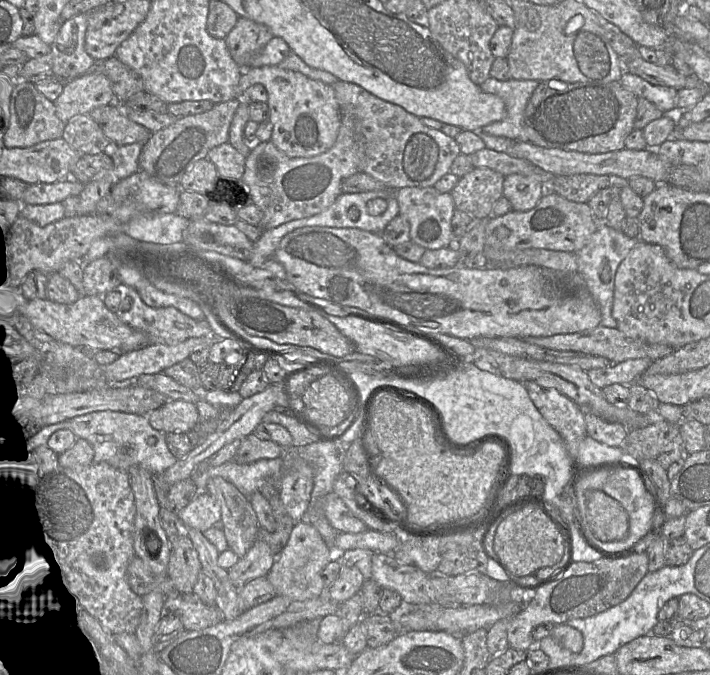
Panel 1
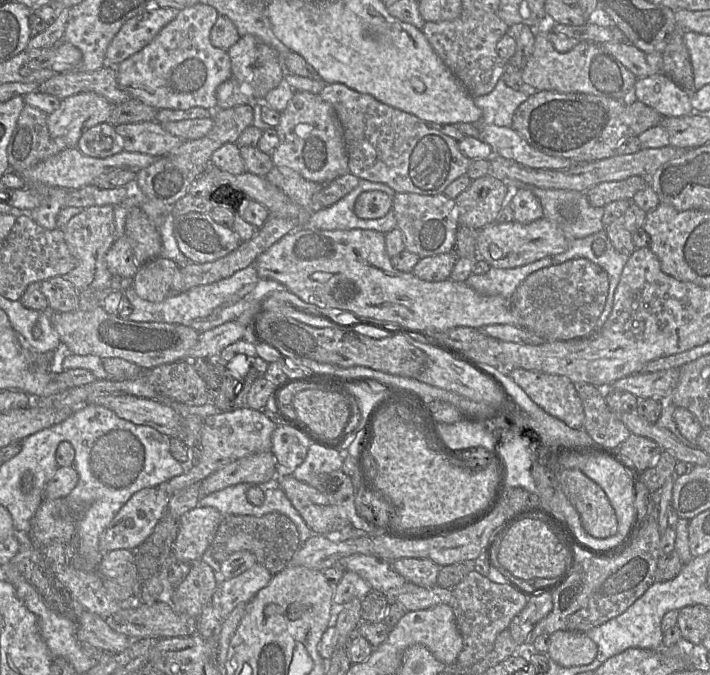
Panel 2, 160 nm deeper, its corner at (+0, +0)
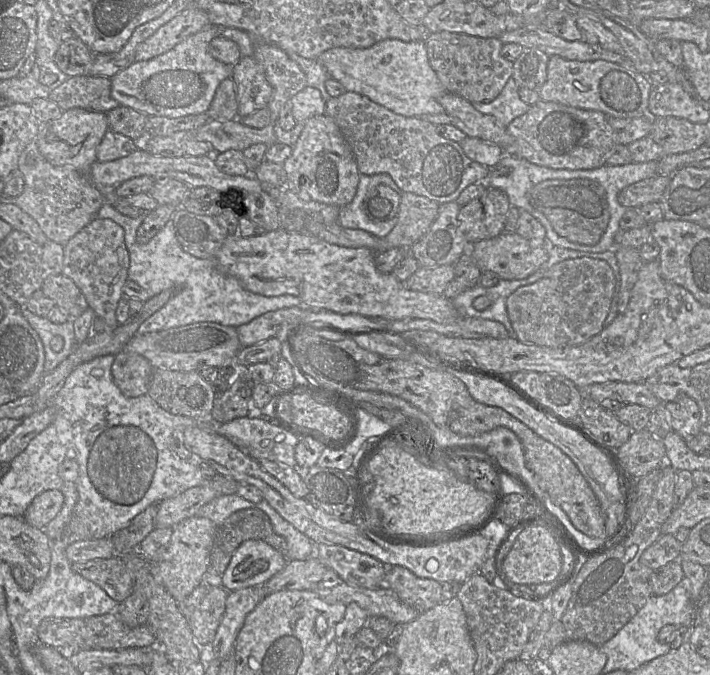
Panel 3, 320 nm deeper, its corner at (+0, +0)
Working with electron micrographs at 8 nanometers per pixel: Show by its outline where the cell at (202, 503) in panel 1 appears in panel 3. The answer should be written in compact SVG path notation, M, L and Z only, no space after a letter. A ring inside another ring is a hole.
M198 515L186 518L173 528L161 560L152 565L154 580L163 586L178 604L192 593L210 568L210 554L216 530L216 524L208 518Z

